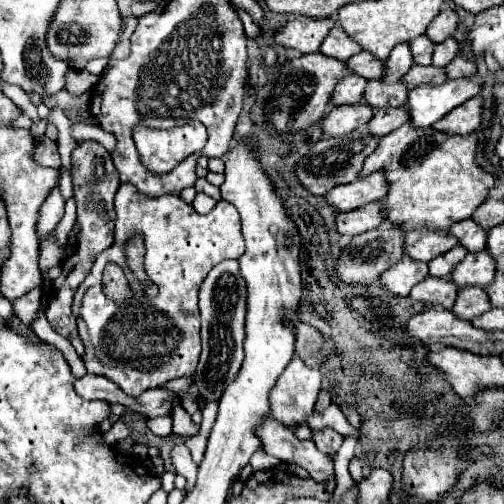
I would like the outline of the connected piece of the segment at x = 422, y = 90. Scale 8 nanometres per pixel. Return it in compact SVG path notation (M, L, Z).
M469 75L463 79L451 79L443 85L423 85L413 87L409 91L409 119L413 119L415 127L431 127L435 121L439 121L443 115L447 115L451 109L459 107L467 99L481 93L481 79L479 75Z

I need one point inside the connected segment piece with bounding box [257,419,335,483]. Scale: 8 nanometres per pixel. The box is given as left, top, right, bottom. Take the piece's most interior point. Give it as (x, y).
(279, 441)

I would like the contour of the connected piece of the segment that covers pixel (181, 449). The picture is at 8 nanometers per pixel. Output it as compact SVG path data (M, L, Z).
M177 443L173 445L171 449L171 461L173 461L173 467L177 473L181 473L185 479L187 479L187 487L185 491L189 493L195 485L195 477L197 477L197 465L191 461L191 455L189 455L189 449L183 445L183 443Z

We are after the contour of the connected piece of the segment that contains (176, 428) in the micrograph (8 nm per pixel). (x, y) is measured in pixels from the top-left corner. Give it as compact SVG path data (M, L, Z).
M179 403L173 407L171 419L173 419L173 433L175 435L197 435L201 431L201 425L193 423L191 415L187 411L183 411Z

